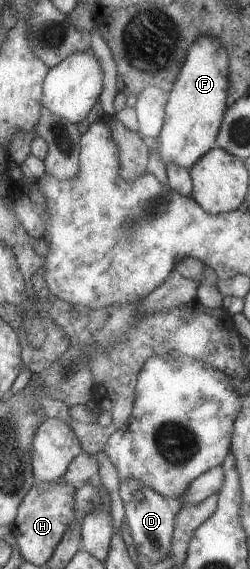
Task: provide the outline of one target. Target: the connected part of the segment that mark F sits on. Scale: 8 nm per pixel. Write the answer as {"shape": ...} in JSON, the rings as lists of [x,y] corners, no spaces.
{"shape":[[[200,35],[186,53],[183,68],[168,92],[162,129],[156,137],[156,151],[164,167],[178,165],[189,170],[210,149],[218,134],[228,94],[228,57],[216,37]]]}

